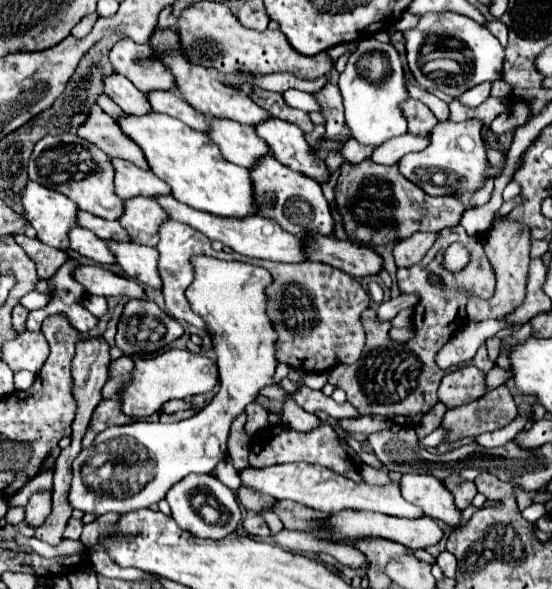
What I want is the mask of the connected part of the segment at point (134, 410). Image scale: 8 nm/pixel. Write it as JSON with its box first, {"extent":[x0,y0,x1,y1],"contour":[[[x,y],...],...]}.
{"extent":[121,348,219,418],"contour":[[[171,348],[157,358],[135,362],[133,380],[123,390],[123,396],[121,396],[121,410],[129,416],[147,418],[153,412],[159,412],[161,404],[165,404],[167,400],[189,398],[189,396],[195,396],[195,394],[211,392],[217,386],[217,382],[219,382],[217,366],[215,366],[213,360],[209,360],[201,354],[191,354],[189,350]]]}

